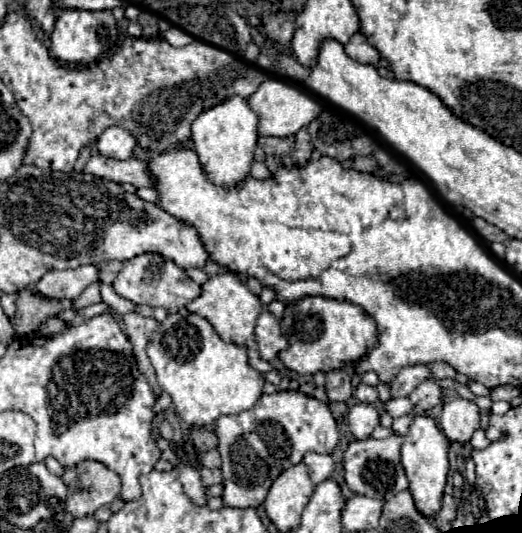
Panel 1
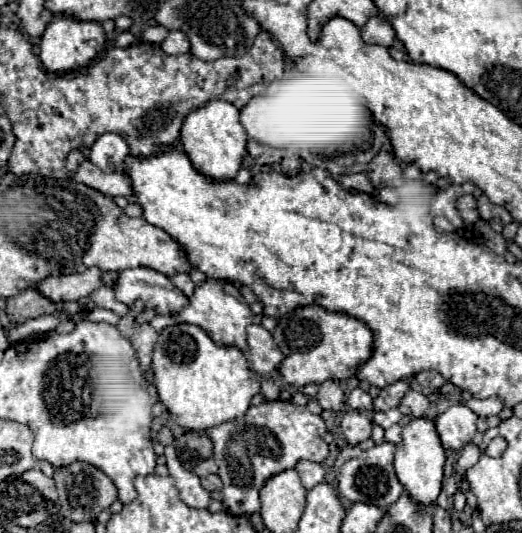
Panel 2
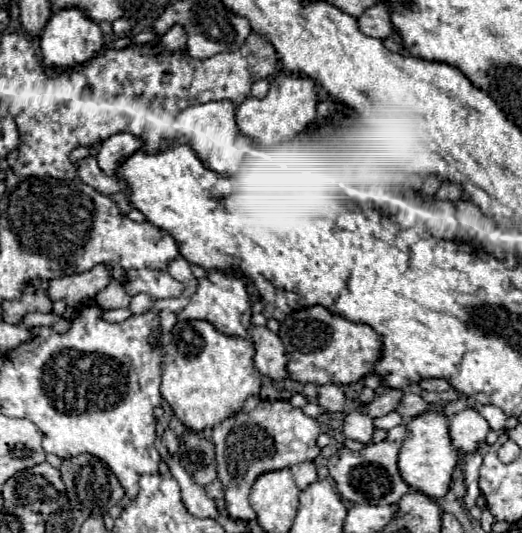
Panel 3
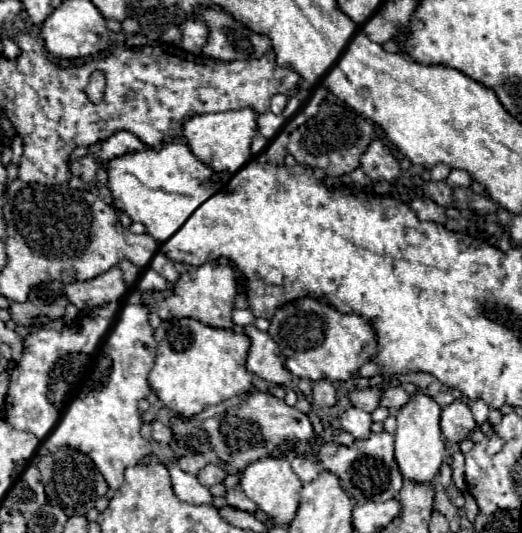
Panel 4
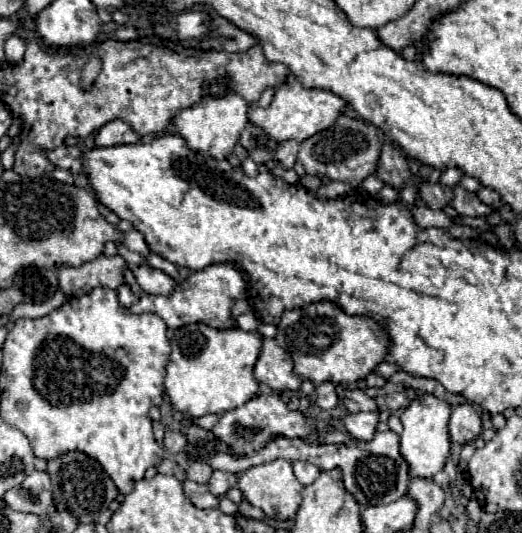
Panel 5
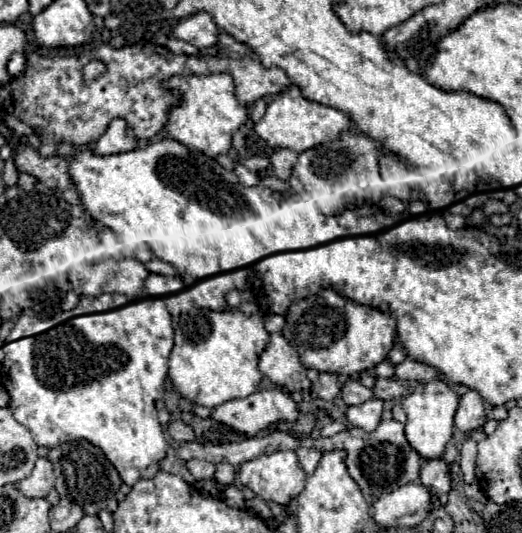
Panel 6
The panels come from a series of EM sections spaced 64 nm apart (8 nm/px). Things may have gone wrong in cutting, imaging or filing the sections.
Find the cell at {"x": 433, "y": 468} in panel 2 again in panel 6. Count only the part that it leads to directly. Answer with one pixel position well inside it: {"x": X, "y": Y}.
{"x": 430, "y": 409}

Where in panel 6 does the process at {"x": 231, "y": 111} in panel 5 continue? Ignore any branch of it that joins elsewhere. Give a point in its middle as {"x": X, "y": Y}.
{"x": 208, "y": 114}

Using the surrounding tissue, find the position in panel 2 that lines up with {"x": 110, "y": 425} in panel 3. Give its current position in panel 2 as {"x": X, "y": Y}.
{"x": 105, "y": 427}

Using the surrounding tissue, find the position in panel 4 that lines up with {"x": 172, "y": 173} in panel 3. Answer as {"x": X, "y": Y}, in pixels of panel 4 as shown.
{"x": 171, "y": 177}

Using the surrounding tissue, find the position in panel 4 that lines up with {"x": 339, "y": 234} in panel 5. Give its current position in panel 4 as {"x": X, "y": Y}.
{"x": 331, "y": 228}

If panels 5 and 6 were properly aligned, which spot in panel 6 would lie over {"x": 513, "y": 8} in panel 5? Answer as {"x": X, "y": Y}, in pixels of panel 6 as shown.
{"x": 510, "y": 19}

